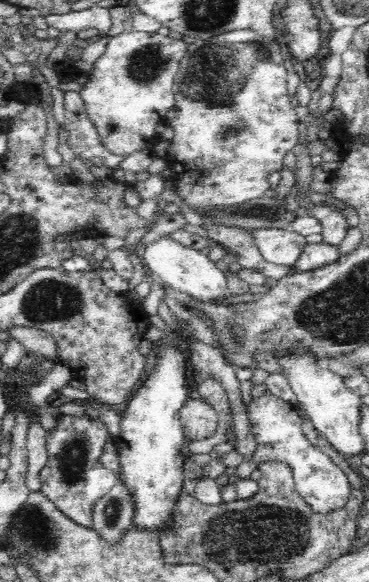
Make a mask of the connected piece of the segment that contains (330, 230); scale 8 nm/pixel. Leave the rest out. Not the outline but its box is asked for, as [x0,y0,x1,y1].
[303,203,349,249]

